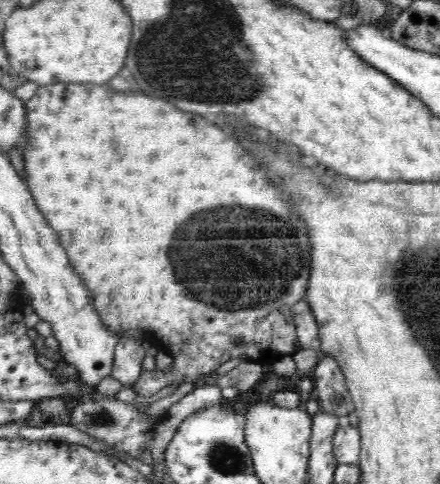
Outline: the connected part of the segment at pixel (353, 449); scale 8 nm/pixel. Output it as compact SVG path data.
M341 419L333 434L333 455L340 464L358 463L361 456L361 436L358 426Z

